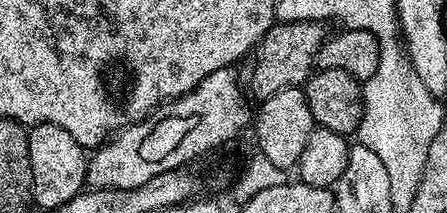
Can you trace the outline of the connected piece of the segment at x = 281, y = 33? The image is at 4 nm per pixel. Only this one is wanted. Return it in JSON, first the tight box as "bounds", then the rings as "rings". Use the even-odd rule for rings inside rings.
{"bounds":[251,20,329,102],"rings":[[[279,20],[272,24],[253,49],[255,61],[251,64],[251,92],[262,102],[278,91],[306,85],[316,71],[317,50],[329,35],[326,23],[317,20]]]}

